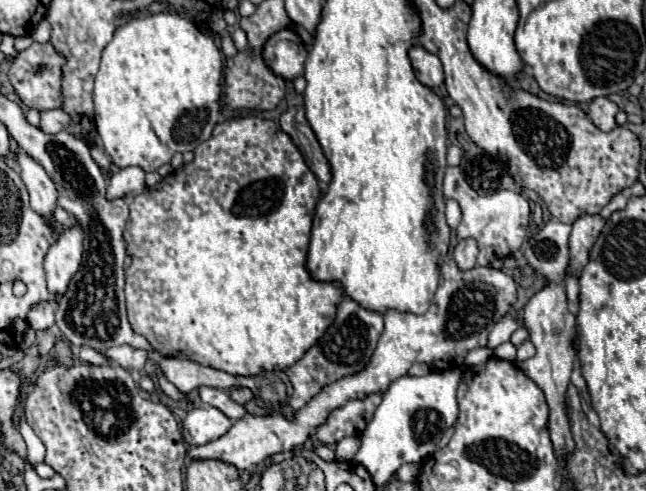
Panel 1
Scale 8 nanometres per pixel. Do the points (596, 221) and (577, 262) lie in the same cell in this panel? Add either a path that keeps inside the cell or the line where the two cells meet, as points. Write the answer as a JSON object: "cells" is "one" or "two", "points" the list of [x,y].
{"cells":"one","points":[[578,232],[576,256]]}

